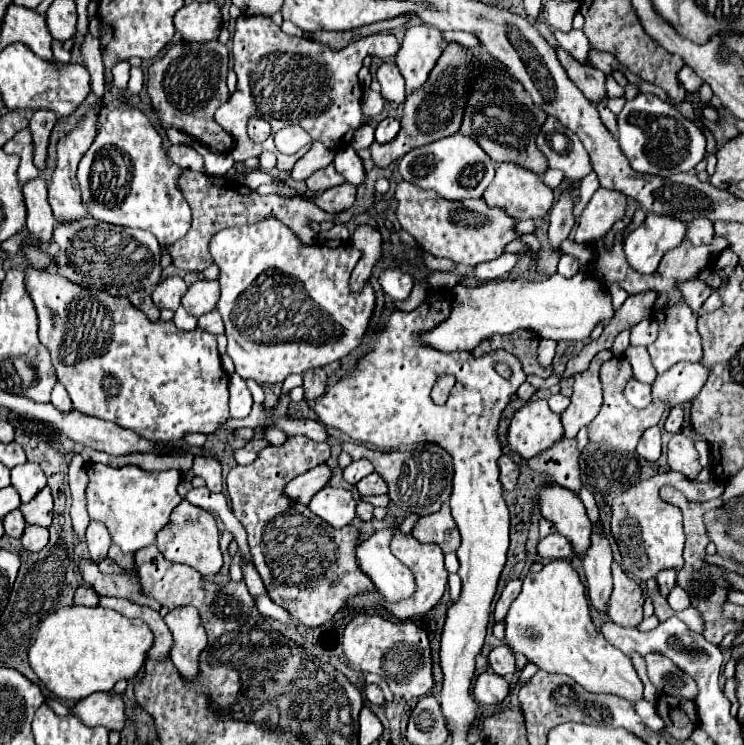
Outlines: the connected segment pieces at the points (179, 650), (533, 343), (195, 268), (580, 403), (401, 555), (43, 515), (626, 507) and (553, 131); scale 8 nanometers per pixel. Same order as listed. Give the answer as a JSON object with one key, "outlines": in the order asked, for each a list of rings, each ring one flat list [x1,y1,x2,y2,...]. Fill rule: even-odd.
{"outlines":[[[181,606,165,616,165,622,173,634,175,646,171,650,171,662,177,666,183,682,193,682,199,676,199,656,207,646,207,634,201,626,197,610]],[[515,330,511,334,499,334,489,336,477,350,473,350,475,356,483,356,493,350,505,350,515,356,537,356,537,336,529,330]],[[183,172,181,178,181,190,185,200,191,206,193,212,193,222,189,232,185,234,185,238,181,238,179,242,175,242,173,246,167,248,167,252,173,258,173,264,181,270,187,272,203,272,205,266,209,266,213,260,207,254,207,244,213,238,213,234,217,234,223,228,231,228,231,226,243,226,243,224,253,224,259,222,259,218,265,218,269,214,281,218,281,222,285,222,304,244,315,244,318,237,316,233,307,226,309,220,321,222,321,220,335,220,333,214,327,214,325,210,317,208,317,204,313,204,311,200,303,198,303,196,279,196,279,194,267,194,261,196,257,192,253,192,251,188,247,188,245,184,239,184,237,180,231,178,211,178,203,172]],[[601,350,593,360,591,366,573,376,573,396,569,408,561,414,561,422,565,428,565,438,575,438,583,426,597,416,601,408,601,382,599,382,599,366,613,358,611,350]],[[395,526,395,536,393,536,393,544,391,544,391,552,405,564,413,570,415,574,415,580,417,580,417,590,413,594,413,598,407,598,407,600,401,600,401,602,387,602,383,600,385,608,395,614,397,618,401,620,407,620,407,618,413,618,413,616,419,616,419,614,425,614,429,612,443,596,445,592,445,586,447,586,447,576,449,572,445,570,445,564,443,564,443,552,437,544,419,544,411,534,409,536,403,536,399,532,399,526]],[[43,488,31,502,21,504,19,510,23,512,27,524,37,524,47,528,51,524,51,514,53,514,53,498,49,488]],[[665,472,665,474,657,474,649,480,639,482,637,486,631,486,627,492,619,494,613,500,613,516,611,516,611,534,619,546,623,564,621,568,635,580,649,580,655,578,661,570,681,570,683,566,683,542,685,542,685,534,683,534,683,518,681,518,681,510,673,504,667,504,665,500,661,500,659,496,659,488,671,484,677,486,679,492,685,494,685,498,691,498,695,502,705,502,711,498,719,498,725,490,725,482,721,480,711,480,711,482,697,482,697,480,689,480,679,472]],[[553,116,545,120,545,126,537,136,537,146,547,156,549,168,557,168,565,174,567,190,573,190,575,184,579,184,593,170,581,140]]]}

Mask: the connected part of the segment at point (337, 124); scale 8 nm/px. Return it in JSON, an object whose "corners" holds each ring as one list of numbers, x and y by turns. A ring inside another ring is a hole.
{"corners":[[239,16,233,36,233,60,237,74,237,90,229,96,227,104,219,106,215,112,215,122,221,124,235,140,231,156,235,162,243,162,251,156,259,158,261,152,271,150,277,156,279,170,291,170,295,162,309,150,303,146,297,154,285,156,273,144,273,134,285,126,297,124,313,140,323,142,327,148,339,150,349,146,357,128,363,126,361,114,361,86,357,72,363,66,367,54,387,58,395,56,399,42,393,34,373,34,341,50,329,50,319,42,287,36,269,16],[251,118,263,118,271,124,271,134,265,142,253,142,247,134,247,124]]}

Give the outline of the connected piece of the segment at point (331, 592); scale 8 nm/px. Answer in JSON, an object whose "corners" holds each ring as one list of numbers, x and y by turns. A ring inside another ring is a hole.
{"corners":[[287,436,287,440,281,446,267,444,263,450,259,450,257,458,247,466,233,466,227,474,227,490,229,500,235,516,247,530,247,540,253,556,253,564,271,596,271,600,285,610,303,626,323,626,327,620,331,620,351,596,361,592,375,592,375,584,367,574,361,572,357,562,357,546,359,546,359,530,347,525,341,530,329,528,327,522,323,522,317,514,313,514,307,506,293,502,285,496,283,488,297,476,313,466,319,466,327,462,329,458,329,444,327,442,313,442,307,436]]}

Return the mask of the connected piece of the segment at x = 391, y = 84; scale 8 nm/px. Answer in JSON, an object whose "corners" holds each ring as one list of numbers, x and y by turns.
{"corners":[[383,62,377,68,377,80,381,84,381,94,385,100,403,102,405,100,405,80,401,78,397,66,393,62]]}

